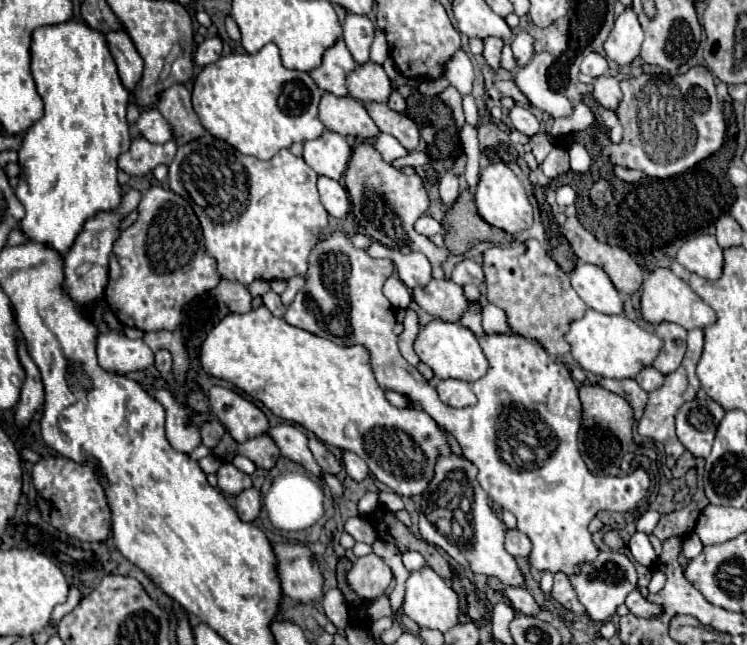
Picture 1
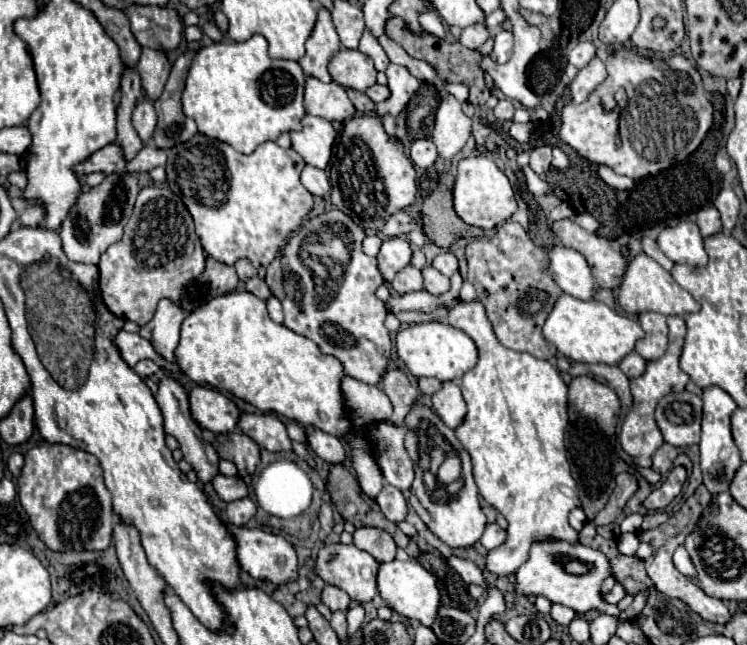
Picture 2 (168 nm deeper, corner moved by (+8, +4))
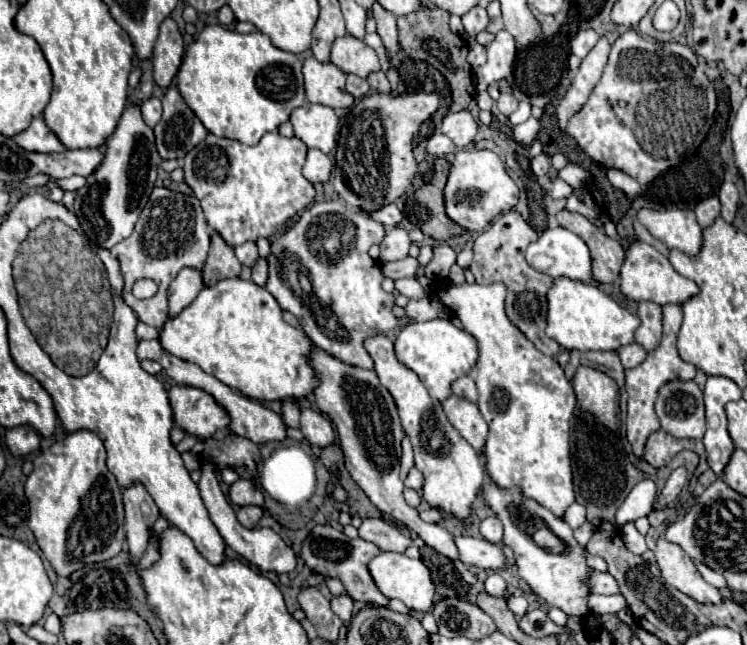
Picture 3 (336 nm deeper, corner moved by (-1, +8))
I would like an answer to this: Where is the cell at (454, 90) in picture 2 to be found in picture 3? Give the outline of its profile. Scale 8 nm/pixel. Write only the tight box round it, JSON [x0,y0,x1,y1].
[472,30,515,92]

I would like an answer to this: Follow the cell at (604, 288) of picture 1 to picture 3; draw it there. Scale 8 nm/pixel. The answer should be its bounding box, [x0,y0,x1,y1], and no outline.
[525,226,591,282]

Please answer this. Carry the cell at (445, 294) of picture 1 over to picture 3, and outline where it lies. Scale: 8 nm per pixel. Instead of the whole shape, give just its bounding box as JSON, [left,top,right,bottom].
[381,256,419,280]

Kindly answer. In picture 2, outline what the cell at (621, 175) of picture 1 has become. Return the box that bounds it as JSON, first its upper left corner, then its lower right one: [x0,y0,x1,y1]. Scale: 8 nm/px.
[598,166,634,190]

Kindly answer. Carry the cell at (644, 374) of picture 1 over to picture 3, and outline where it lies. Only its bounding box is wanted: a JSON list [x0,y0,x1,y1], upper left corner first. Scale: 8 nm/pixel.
[617,342,647,368]

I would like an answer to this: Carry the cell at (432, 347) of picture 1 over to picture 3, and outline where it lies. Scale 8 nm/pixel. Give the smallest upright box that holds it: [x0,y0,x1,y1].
[395,318,479,402]

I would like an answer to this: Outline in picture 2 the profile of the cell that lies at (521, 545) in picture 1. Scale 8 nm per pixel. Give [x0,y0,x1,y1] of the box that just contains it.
[480,524,508,550]

